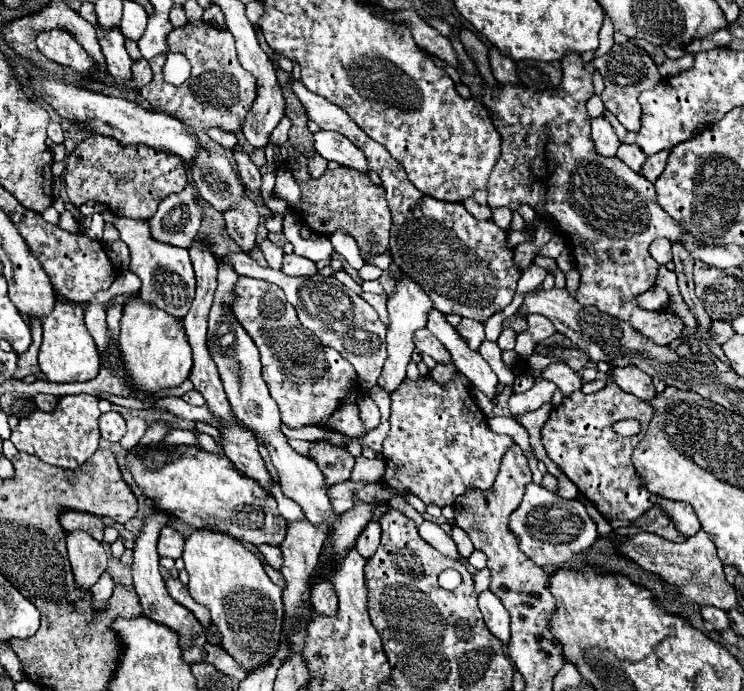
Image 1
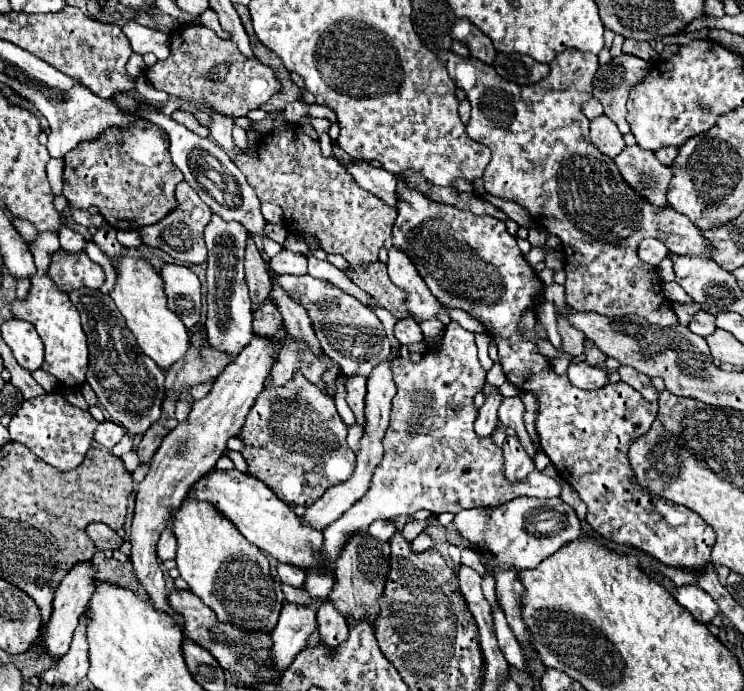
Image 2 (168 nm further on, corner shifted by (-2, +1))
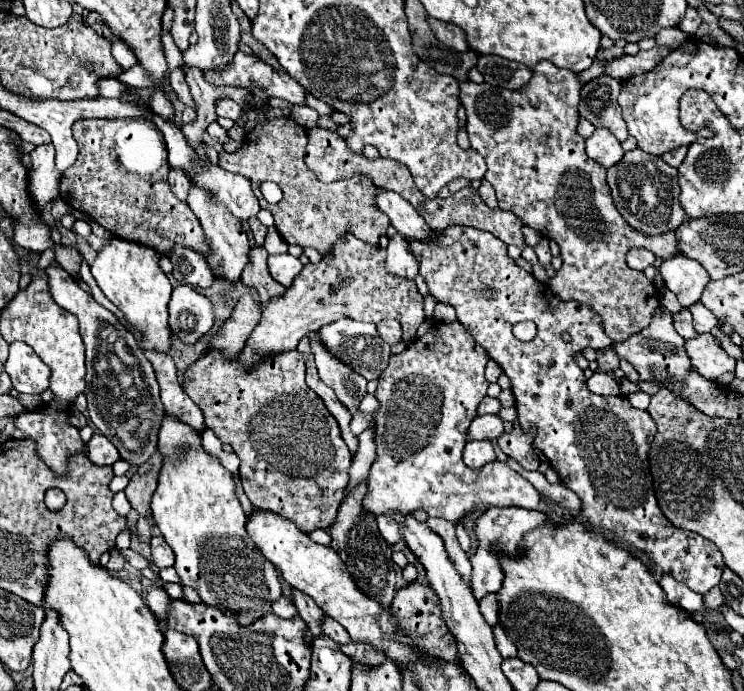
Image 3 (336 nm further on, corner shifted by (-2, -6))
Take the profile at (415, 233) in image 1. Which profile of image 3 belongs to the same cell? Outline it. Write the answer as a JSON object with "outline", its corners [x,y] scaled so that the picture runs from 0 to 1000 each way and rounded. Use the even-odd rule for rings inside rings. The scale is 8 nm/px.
{"outline":[[[603,329],[598,337],[582,334],[582,349],[550,349],[550,363],[566,384],[566,401],[571,404],[577,424],[590,436],[601,438],[612,447],[614,462],[622,473],[636,485],[641,499],[647,499],[660,520],[665,520],[673,534],[687,548],[687,563],[692,572],[692,589],[698,595],[698,612],[706,624],[719,618],[719,638],[716,644],[730,653],[741,676],[749,682],[751,696],[773,711],[781,722],[781,742],[789,754],[810,768],[824,768],[829,780],[840,783],[843,789],[853,789],[864,800],[880,812],[891,829],[907,835],[907,841],[921,844],[926,852],[937,858],[950,858],[961,849],[972,829],[972,806],[964,789],[953,780],[942,777],[931,768],[918,768],[905,763],[888,742],[880,713],[878,713],[878,693],[872,687],[870,653],[880,632],[880,609],[872,603],[870,595],[851,592],[840,572],[827,575],[808,575],[792,569],[786,543],[781,531],[770,522],[770,514],[781,505],[815,505],[823,498],[808,473],[808,462],[797,447],[778,441],[776,436],[754,436],[735,418],[733,410],[722,407],[714,395],[695,386],[695,381],[681,369],[681,355],[663,343],[663,337],[652,337],[636,329]],[[714,462],[722,470],[722,485],[716,493],[698,493],[690,485],[690,470]],[[762,479],[770,485],[765,496],[754,491],[754,482]]]}

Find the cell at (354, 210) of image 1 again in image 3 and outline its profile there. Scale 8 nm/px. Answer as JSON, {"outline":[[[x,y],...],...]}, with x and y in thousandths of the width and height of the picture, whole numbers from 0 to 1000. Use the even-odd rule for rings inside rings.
{"outline":[[[378,169],[378,172],[367,172],[367,175],[351,172],[345,178],[345,184],[332,195],[332,201],[321,219],[297,221],[294,239],[310,250],[321,250],[327,256],[335,256],[343,285],[348,288],[353,302],[362,302],[367,308],[370,329],[388,355],[418,357],[418,360],[429,363],[431,369],[440,369],[445,363],[445,357],[450,355],[450,349],[464,343],[464,340],[477,340],[480,346],[485,346],[496,355],[509,355],[509,343],[515,343],[520,337],[526,323],[523,323],[523,314],[504,300],[504,268],[493,256],[472,256],[466,262],[448,262],[448,265],[429,262],[426,256],[421,256],[421,250],[415,250],[415,242],[407,233],[410,210],[413,210],[413,187],[399,181],[391,169]],[[353,262],[367,262],[378,271],[380,288],[375,294],[364,297],[356,291],[356,285],[351,282]]]}

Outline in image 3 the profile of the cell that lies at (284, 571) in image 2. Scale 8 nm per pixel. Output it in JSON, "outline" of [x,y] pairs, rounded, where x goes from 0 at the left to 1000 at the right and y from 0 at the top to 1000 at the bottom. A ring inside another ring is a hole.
{"outline":[[[394,852],[394,873],[397,873],[397,878],[402,881],[405,896],[415,904],[418,916],[421,916],[423,922],[431,919],[429,902],[431,902],[431,896],[437,893],[437,887],[431,887],[431,881],[426,878],[426,873],[423,873],[421,867],[415,867],[415,861],[410,861],[410,858],[399,855],[399,852]]]}

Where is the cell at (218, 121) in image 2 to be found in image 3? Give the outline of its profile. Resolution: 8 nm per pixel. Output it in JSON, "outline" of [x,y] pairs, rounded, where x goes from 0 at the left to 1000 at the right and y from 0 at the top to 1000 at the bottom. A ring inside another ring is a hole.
{"outline":[[[235,100],[230,106],[230,123],[241,140],[241,146],[251,155],[259,155],[259,146],[257,146],[257,135],[254,135],[254,126],[251,126],[251,117],[249,117],[249,106],[243,100]]]}

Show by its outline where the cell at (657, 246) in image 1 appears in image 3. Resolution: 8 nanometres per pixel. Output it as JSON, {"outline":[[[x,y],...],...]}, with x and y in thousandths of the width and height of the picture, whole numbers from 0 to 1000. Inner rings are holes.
{"outline":[[[848,360],[843,366],[843,384],[856,392],[867,392],[872,384],[880,381],[880,369],[872,360]]]}

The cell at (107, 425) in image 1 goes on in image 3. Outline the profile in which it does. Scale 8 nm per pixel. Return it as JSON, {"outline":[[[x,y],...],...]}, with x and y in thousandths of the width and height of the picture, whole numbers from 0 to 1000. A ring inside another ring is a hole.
{"outline":[[[128,627],[117,641],[117,661],[128,673],[152,673],[160,664],[160,653],[141,630]]]}

